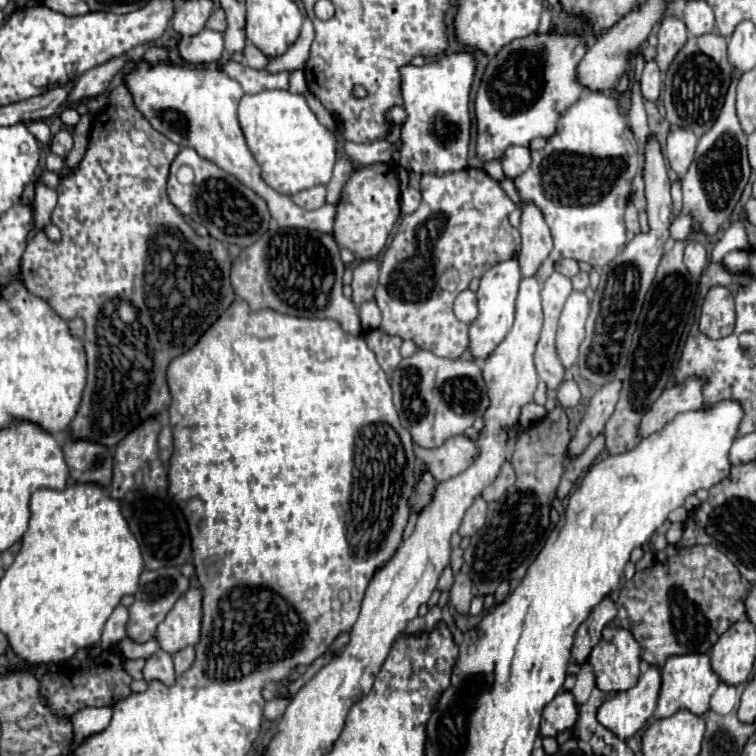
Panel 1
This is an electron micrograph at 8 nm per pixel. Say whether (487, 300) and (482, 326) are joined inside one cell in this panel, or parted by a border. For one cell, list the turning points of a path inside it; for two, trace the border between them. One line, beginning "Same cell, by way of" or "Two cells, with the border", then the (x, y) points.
Same cell, by way of (488, 313)

